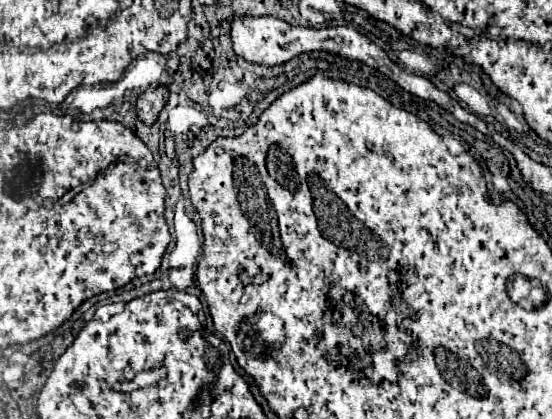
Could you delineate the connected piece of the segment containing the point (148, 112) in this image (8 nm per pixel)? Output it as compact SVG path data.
M156 87L156 89L148 89L144 91L140 97L138 97L138 105L136 105L136 111L138 111L138 117L146 123L146 125L154 125L162 107L166 105L168 101L168 87Z

